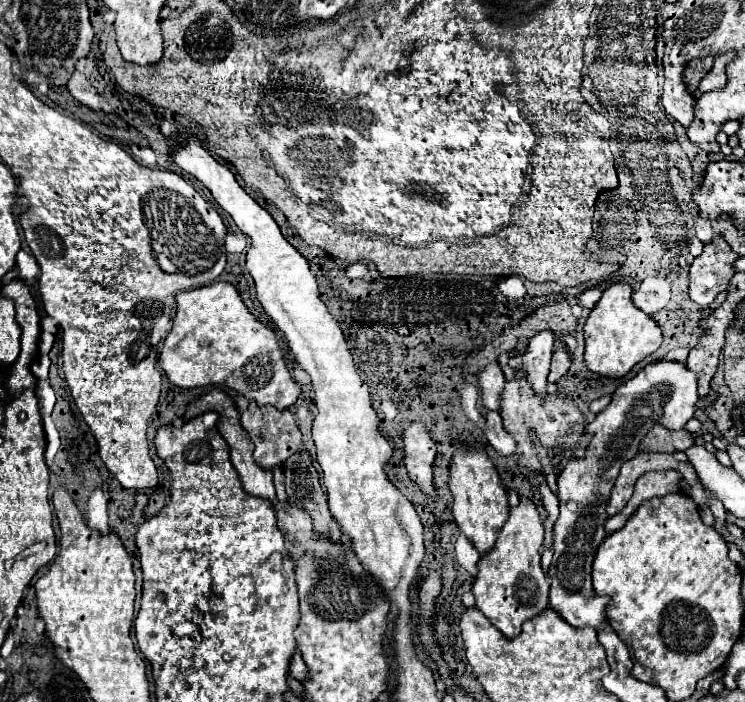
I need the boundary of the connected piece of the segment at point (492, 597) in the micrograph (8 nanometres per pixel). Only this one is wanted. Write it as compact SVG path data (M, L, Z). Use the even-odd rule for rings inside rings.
M520 497L516 507L510 507L508 521L504 523L496 545L478 561L478 575L472 585L476 607L488 621L506 637L516 637L526 619L532 619L548 607L550 583L540 567L540 547L544 539L542 519L536 505L528 497Z

